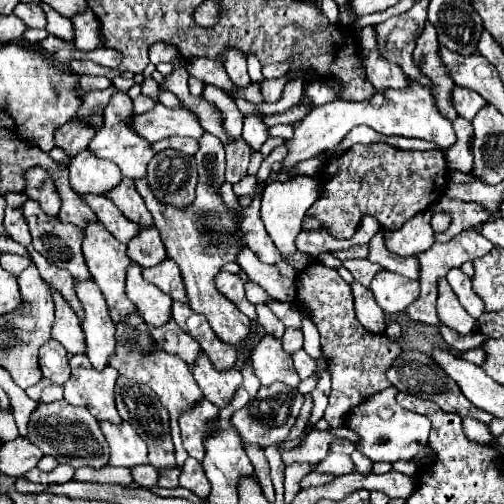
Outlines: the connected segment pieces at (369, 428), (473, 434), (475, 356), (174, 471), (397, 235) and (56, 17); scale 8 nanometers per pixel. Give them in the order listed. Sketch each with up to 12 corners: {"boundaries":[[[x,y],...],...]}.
{"boundaries":[[[389,387],[347,415],[371,461],[413,459],[431,421]],[[469,419],[463,429],[471,441],[493,445],[489,425]],[[481,347],[465,351],[461,357],[483,365],[487,361],[487,353]],[[177,467],[159,469],[159,487],[177,487]],[[431,213],[387,231],[389,251],[409,257],[433,245]],[[41,5],[51,35],[75,39],[71,19]]]}

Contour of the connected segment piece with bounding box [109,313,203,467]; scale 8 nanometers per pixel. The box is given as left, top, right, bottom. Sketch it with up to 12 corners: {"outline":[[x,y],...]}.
{"outline":[[139,313],[115,327],[109,361],[149,385],[171,415],[177,465],[177,419],[203,393],[181,357],[151,337]]}

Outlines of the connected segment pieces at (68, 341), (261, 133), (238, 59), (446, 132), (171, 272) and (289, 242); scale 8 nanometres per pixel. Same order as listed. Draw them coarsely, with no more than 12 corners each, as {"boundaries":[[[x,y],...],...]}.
{"boundaries":[[[57,289],[53,339],[69,353],[85,353],[85,335],[75,311]],[[249,113],[243,125],[243,137],[253,151],[269,137],[269,127],[261,113]],[[239,49],[223,51],[223,67],[237,87],[249,83]],[[417,79],[367,101],[315,107],[287,141],[283,169],[367,125],[449,149],[457,135]],[[173,259],[143,269],[145,279],[173,301],[189,305]],[[299,175],[299,185],[267,183],[261,219],[291,257],[305,209],[321,185]]]}

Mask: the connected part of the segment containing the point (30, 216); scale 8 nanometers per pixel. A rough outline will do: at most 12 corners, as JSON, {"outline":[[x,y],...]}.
{"outline":[[27,199],[23,215],[33,247],[49,261],[89,279],[83,231]]}

